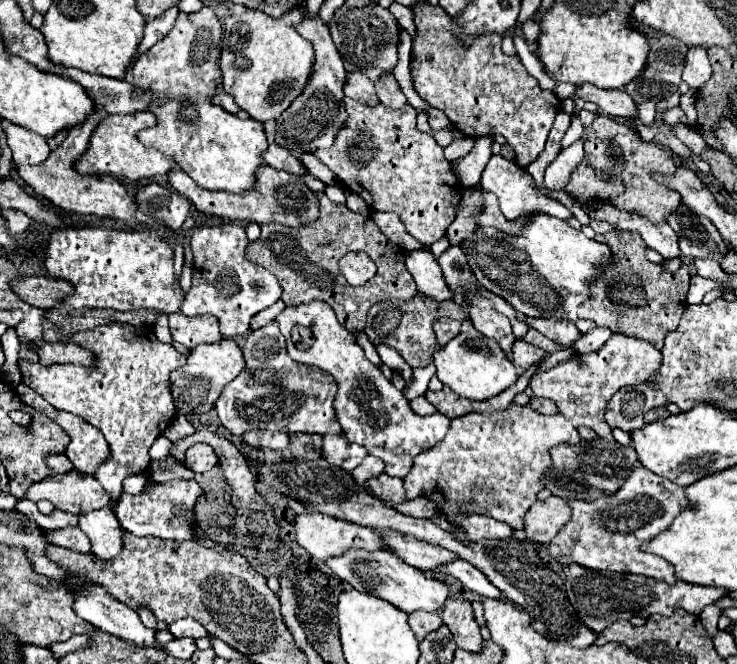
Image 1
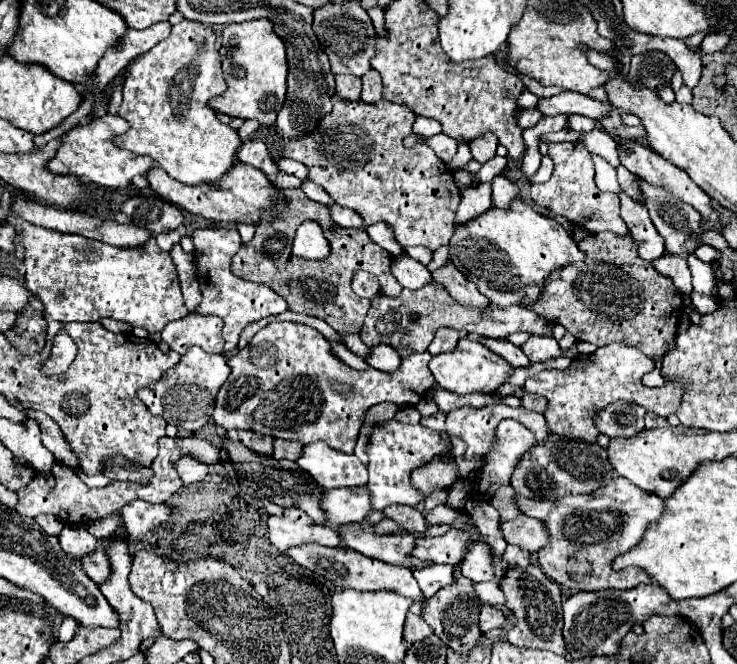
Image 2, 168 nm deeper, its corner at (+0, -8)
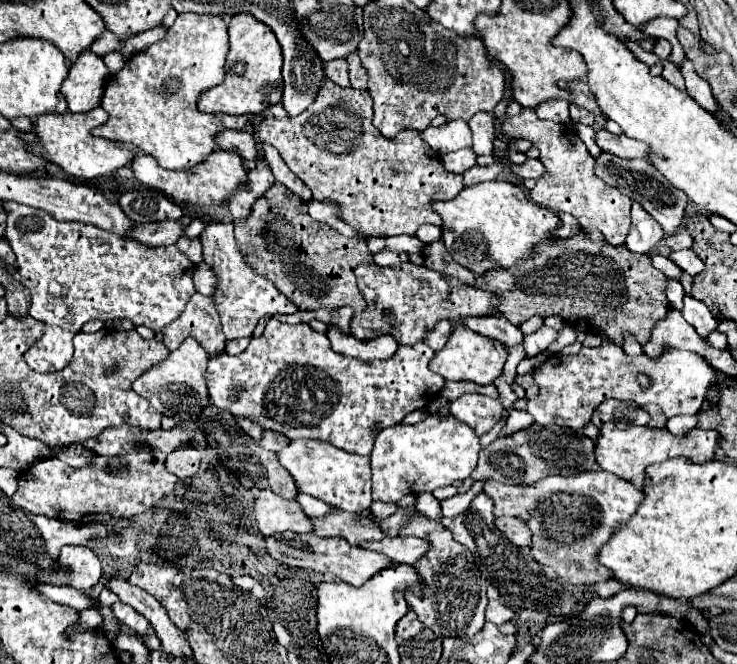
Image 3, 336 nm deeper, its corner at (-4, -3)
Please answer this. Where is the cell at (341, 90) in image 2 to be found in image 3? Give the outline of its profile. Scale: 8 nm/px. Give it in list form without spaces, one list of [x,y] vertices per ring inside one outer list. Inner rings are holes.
[[[333,59],[323,63],[325,69],[325,77],[331,79],[333,83],[341,85],[341,87],[349,87],[349,77],[347,77],[347,63],[345,59]]]

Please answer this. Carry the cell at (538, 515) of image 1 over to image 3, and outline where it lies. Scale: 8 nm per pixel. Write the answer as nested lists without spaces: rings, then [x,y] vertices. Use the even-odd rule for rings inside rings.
[[[497,517],[495,519],[497,529],[517,547],[527,547],[529,545],[529,527],[525,527],[525,523],[521,523],[519,519],[513,517]]]

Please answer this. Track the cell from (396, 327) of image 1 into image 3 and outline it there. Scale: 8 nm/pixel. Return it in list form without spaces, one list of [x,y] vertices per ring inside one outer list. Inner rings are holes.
[[[361,263],[355,277],[367,303],[363,313],[355,313],[351,317],[351,335],[361,341],[391,333],[399,343],[417,343],[423,341],[425,333],[441,319],[451,321],[451,325],[459,325],[465,317],[493,313],[493,295],[489,295],[489,291],[481,291],[421,265],[403,263],[395,267],[379,267],[375,263]]]

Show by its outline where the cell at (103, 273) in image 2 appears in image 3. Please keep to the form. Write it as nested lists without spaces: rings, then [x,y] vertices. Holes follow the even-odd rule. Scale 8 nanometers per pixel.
[[[3,201],[7,213],[5,239],[17,255],[17,273],[23,287],[31,293],[29,315],[45,323],[43,335],[25,353],[25,363],[39,373],[55,373],[69,365],[73,357],[73,337],[81,331],[83,323],[91,319],[129,319],[135,325],[145,325],[159,333],[167,323],[177,319],[185,309],[185,303],[195,293],[193,271],[195,265],[179,251],[177,245],[147,247],[135,239],[119,237],[109,231],[101,231],[89,223],[79,221],[57,221],[41,209],[33,209],[15,201]]]

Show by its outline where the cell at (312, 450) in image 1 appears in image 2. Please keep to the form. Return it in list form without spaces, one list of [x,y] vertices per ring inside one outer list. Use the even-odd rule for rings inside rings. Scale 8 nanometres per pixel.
[[[275,440],[273,448],[275,448],[273,450],[275,458],[287,458],[287,460],[297,460],[303,452],[303,444],[293,440]]]

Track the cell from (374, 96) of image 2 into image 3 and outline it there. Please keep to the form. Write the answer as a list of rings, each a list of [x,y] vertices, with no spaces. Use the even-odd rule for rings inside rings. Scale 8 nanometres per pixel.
[[[357,53],[347,55],[347,65],[349,65],[349,83],[351,83],[351,87],[365,89],[367,75],[365,75],[365,69],[361,67],[361,61],[359,61]]]

